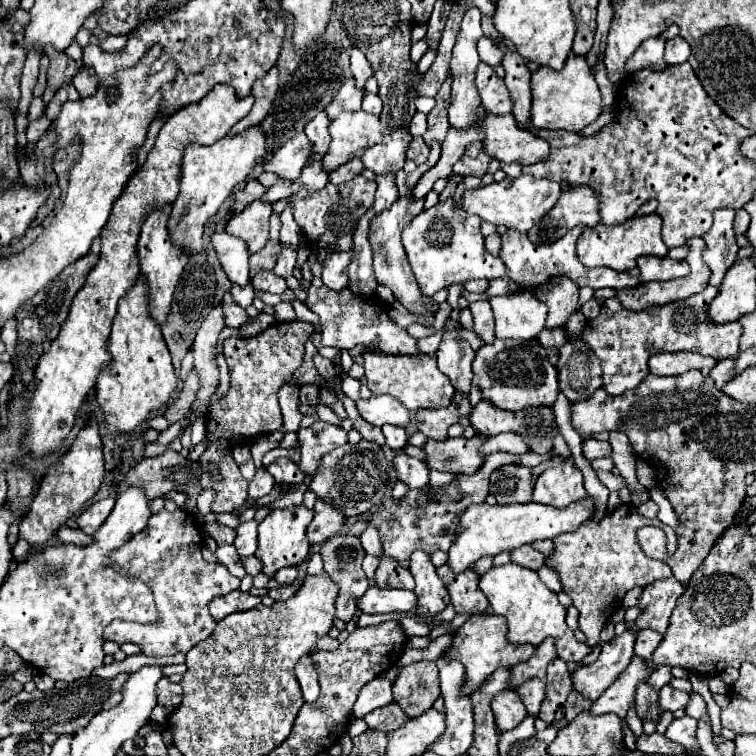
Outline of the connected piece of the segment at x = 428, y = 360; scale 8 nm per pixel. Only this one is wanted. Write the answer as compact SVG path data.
M363 353L363 367L365 367L365 379L367 387L373 395L391 395L399 399L409 411L417 409L441 409L447 407L455 395L455 389L439 369L437 359L433 355L419 353L417 357L401 357L401 355L387 355L387 353Z

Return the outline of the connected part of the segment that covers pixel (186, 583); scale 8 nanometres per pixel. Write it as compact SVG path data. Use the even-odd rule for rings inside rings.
M163 509L151 515L147 527L117 553L113 553L113 561L117 561L125 573L141 579L145 585L149 585L149 589L153 589L161 619L157 625L113 621L105 629L103 637L119 645L137 643L143 647L143 653L151 657L187 653L199 641L207 639L217 625L217 621L209 613L209 601L217 595L227 595L239 589L241 583L227 571L225 565L207 563L201 557L201 533L197 519L183 509L177 509L173 513Z

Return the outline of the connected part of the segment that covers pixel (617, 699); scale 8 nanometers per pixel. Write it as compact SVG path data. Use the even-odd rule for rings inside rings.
M635 655L629 663L629 669L625 669L625 673L621 673L621 677L617 677L617 681L605 689L605 693L591 705L589 713L615 713L623 719L633 703L637 685L645 681L645 673L649 673L649 669L645 669L645 661L641 661L641 657Z

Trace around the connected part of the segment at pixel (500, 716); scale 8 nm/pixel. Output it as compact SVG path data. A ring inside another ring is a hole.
M505 689L499 693L497 699L493 699L491 711L495 715L495 725L501 733L515 729L527 717L525 705L521 703L519 695L513 689Z

